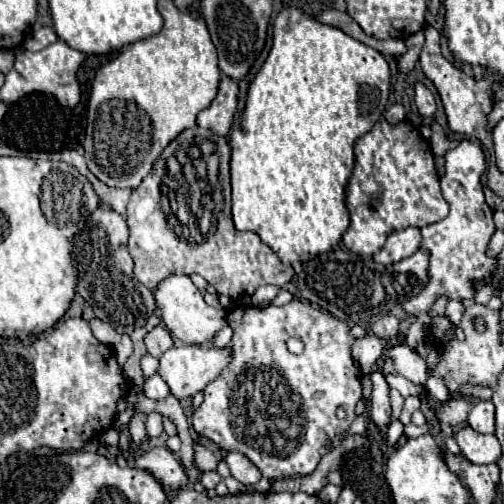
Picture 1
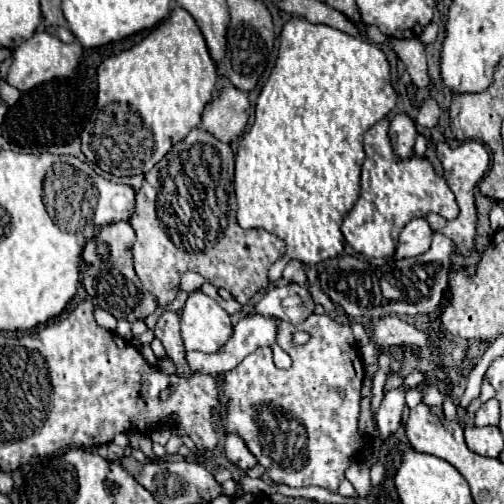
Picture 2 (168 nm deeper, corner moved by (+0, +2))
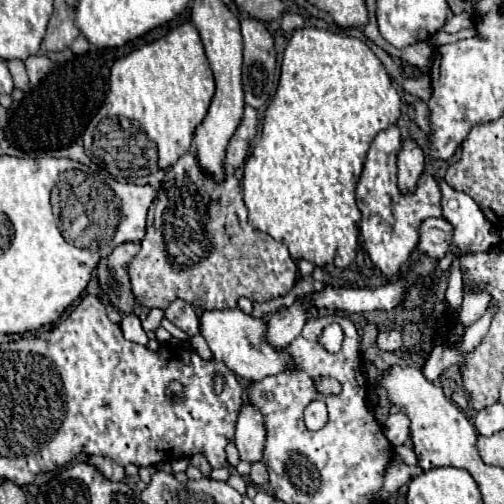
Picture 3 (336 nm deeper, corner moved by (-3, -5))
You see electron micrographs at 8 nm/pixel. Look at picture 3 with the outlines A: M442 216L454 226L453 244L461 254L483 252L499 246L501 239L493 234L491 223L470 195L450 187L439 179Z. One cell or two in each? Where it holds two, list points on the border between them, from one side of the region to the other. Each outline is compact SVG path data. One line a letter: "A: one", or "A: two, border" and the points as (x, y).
A: one

